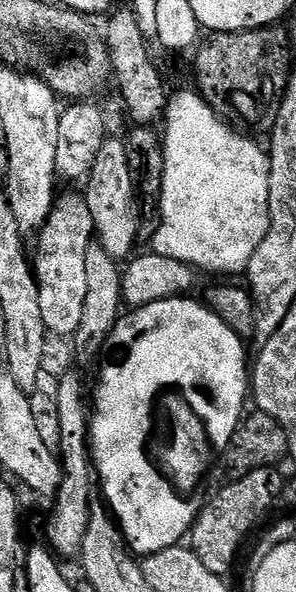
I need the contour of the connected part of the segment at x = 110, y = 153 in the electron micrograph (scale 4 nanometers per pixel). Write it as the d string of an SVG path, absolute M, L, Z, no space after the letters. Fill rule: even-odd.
M106 139L95 158L95 166L87 177L87 183L89 189L84 189L83 195L91 210L96 243L101 244L117 262L124 261L124 256L132 257L137 235L141 232L141 212L137 209L139 192L135 187L135 174L129 169L129 155L124 139Z

